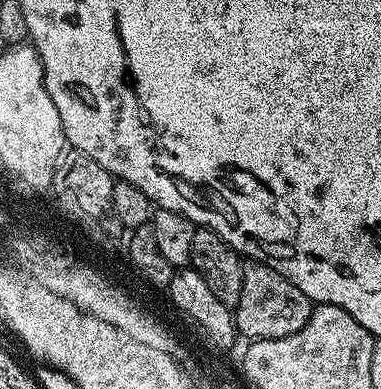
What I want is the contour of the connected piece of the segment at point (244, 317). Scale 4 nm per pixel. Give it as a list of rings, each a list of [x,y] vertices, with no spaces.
[[[247,260],[241,274],[241,298],[233,309],[235,330],[240,337],[247,336],[248,341],[272,340],[297,334],[305,322],[309,322],[313,301],[296,286],[285,279],[277,270],[265,266],[256,260]]]

